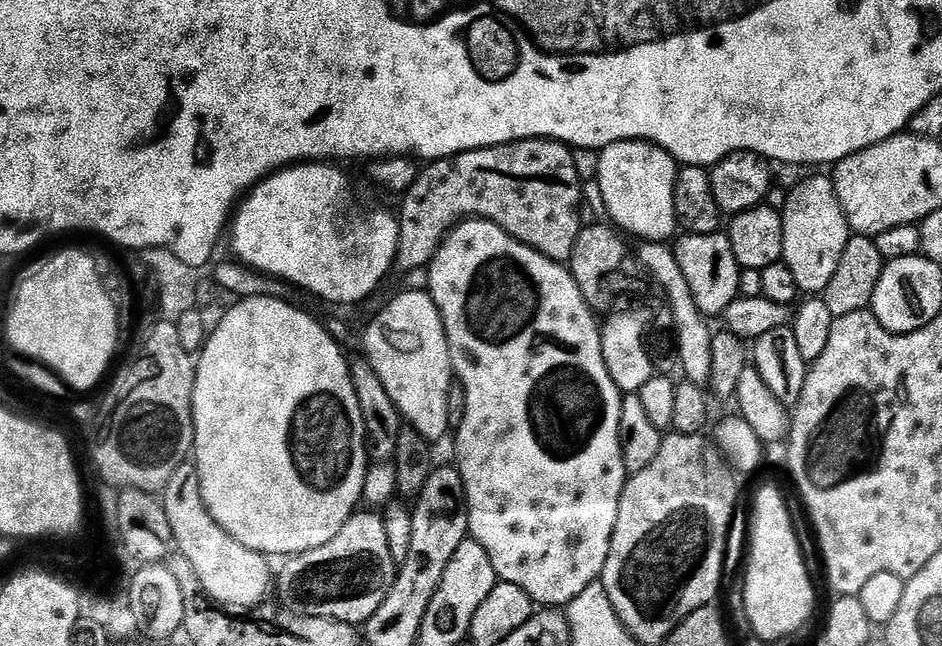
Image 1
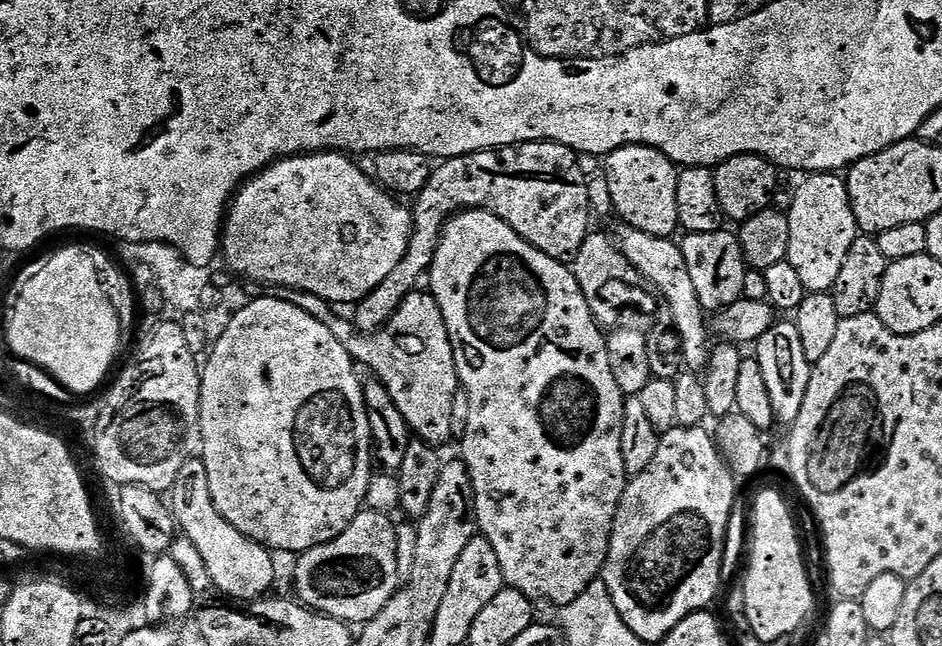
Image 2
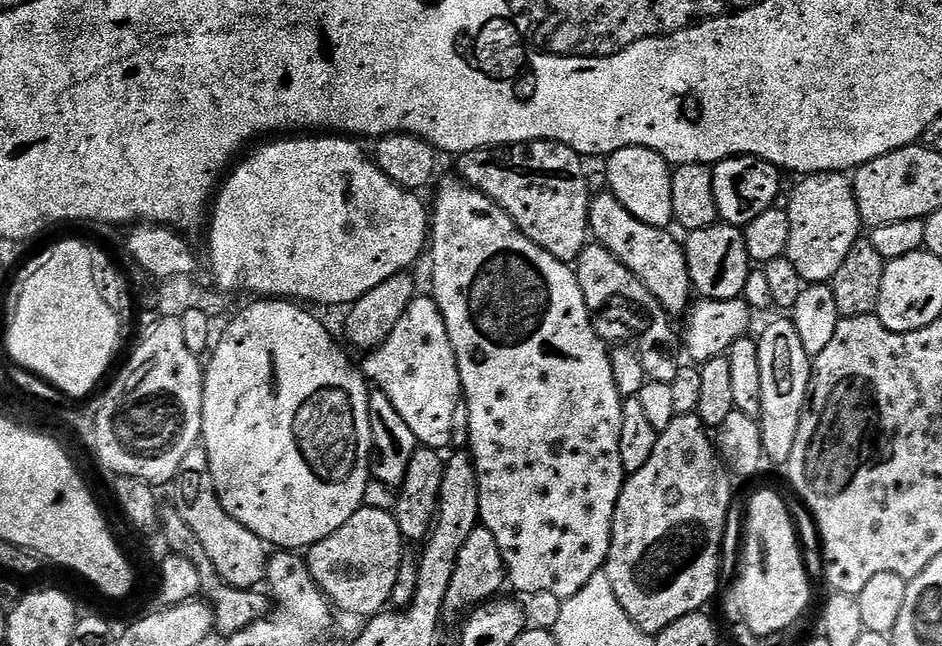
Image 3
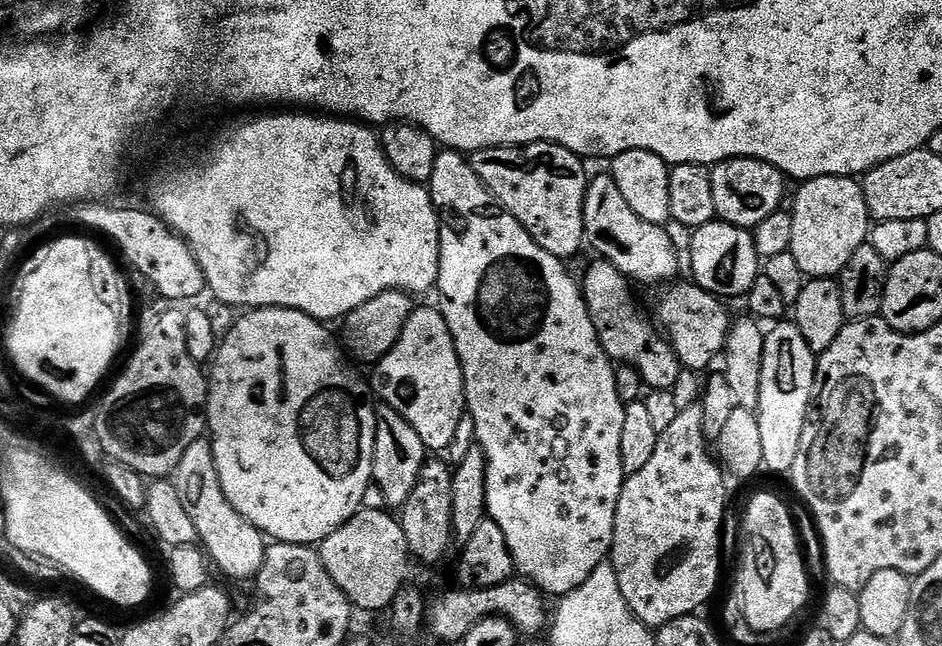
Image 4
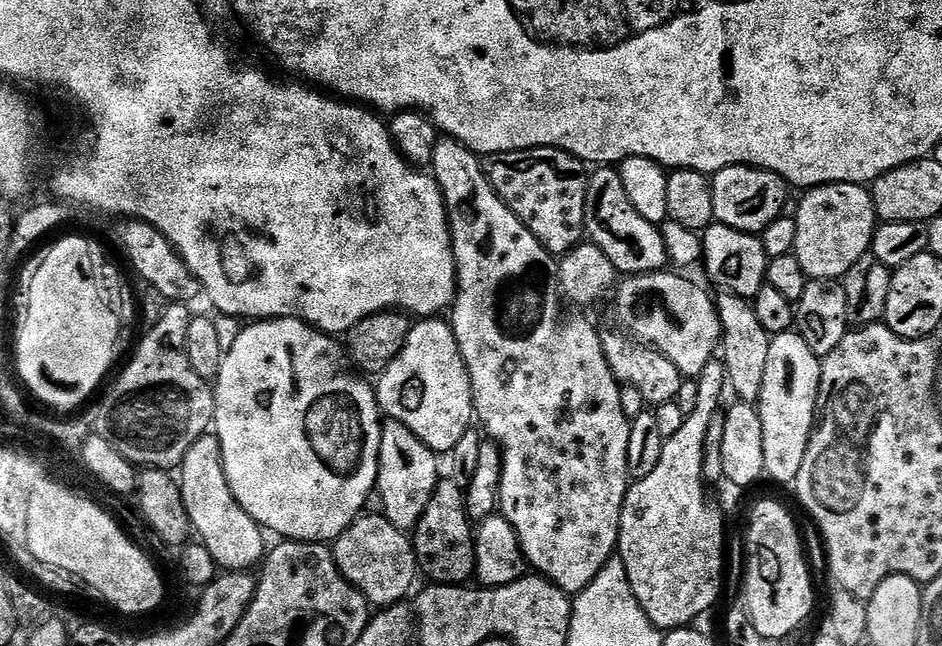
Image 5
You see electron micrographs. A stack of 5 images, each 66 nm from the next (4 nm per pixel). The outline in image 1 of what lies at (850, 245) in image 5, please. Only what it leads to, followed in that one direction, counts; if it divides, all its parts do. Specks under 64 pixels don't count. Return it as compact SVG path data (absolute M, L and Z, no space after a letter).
M831 175L808 176L801 184L791 185L781 220L783 264L790 270L790 274L794 274L794 282L798 282L801 293L824 293L826 286L830 286L830 278L834 278L834 270L838 270L838 261L842 259L842 250L846 250L850 235L846 214L838 202Z

